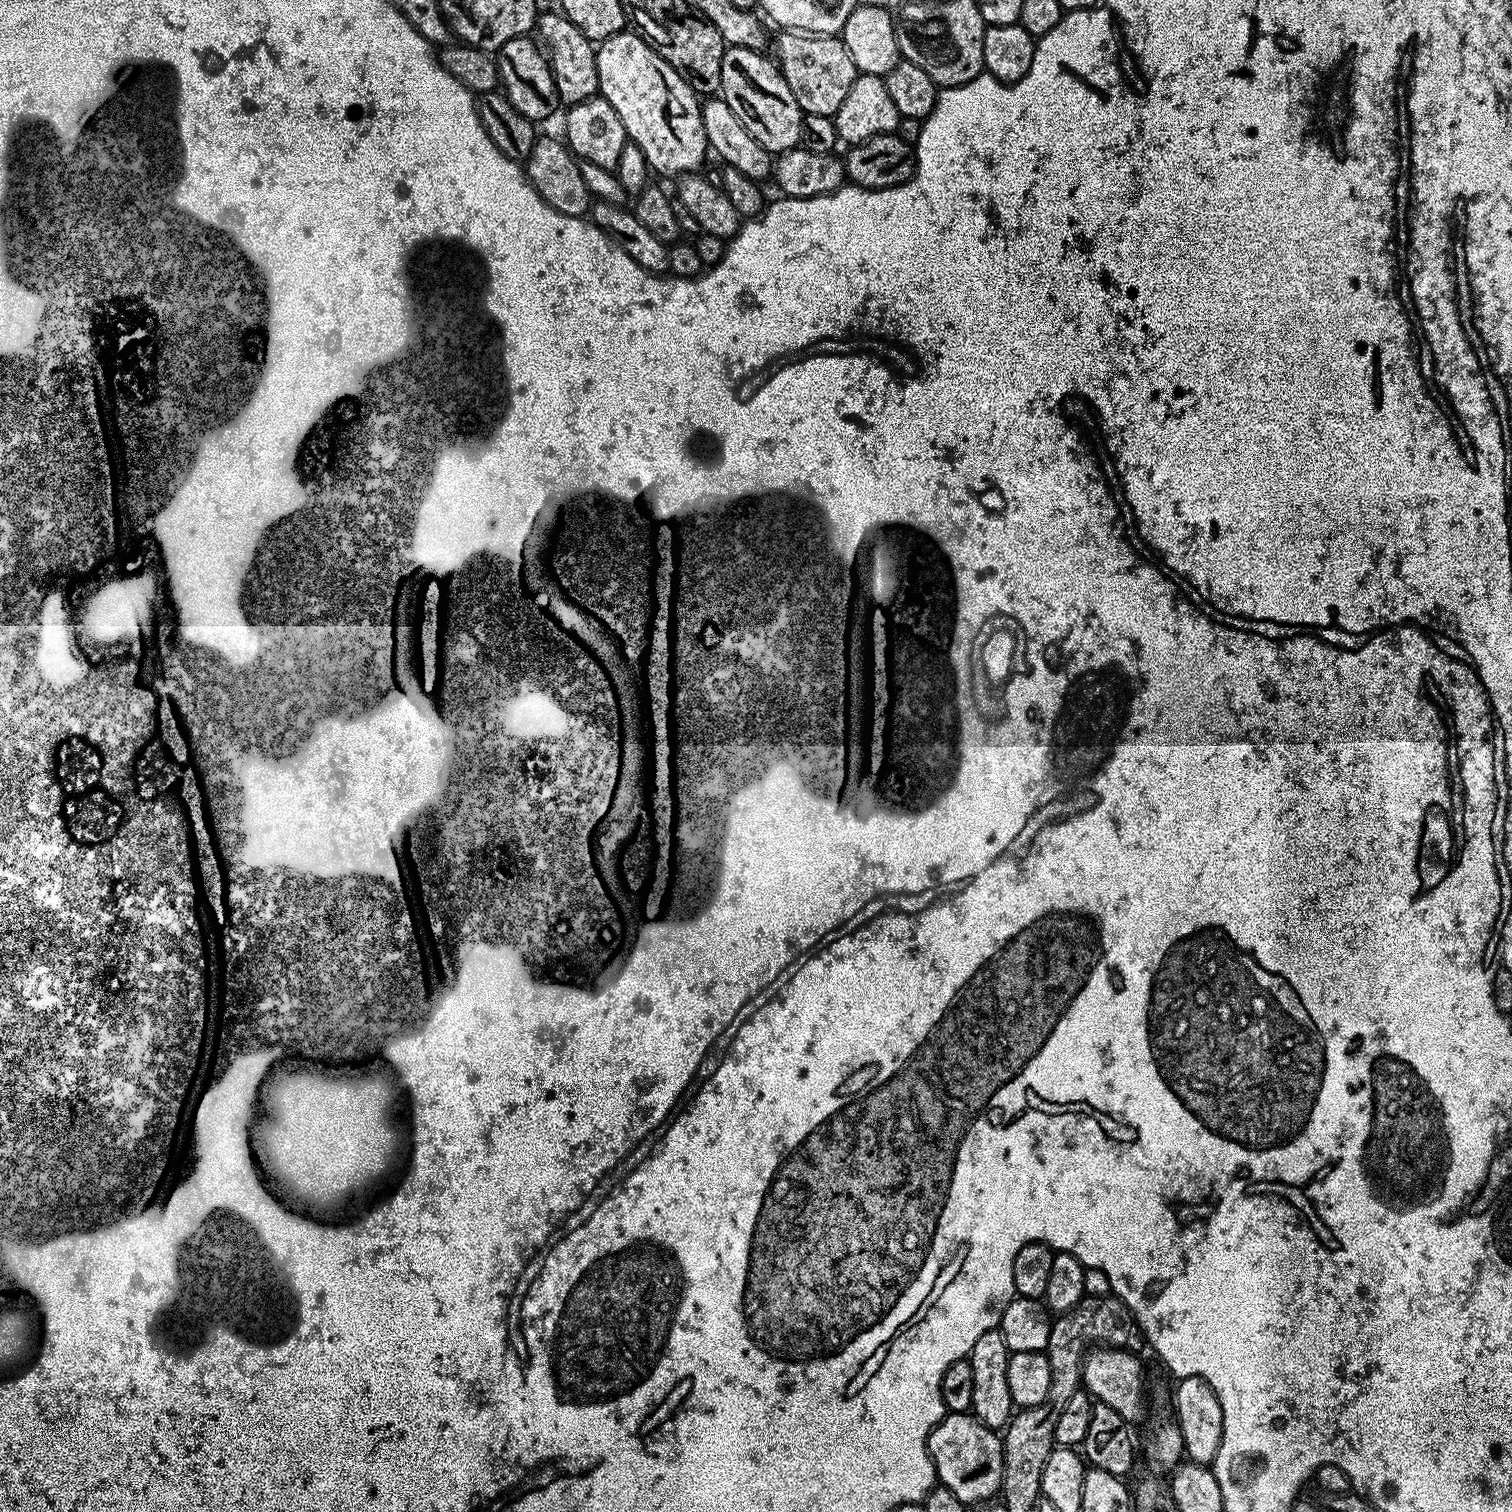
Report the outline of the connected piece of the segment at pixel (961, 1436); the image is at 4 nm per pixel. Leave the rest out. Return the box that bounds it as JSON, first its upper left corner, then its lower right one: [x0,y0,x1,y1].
[928,1412,1004,1506]

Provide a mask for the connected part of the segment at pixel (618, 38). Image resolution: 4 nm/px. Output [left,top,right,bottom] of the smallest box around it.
[596,30,710,178]

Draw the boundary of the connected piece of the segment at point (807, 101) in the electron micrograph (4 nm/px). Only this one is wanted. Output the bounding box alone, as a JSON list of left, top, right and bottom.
[774,30,858,117]

